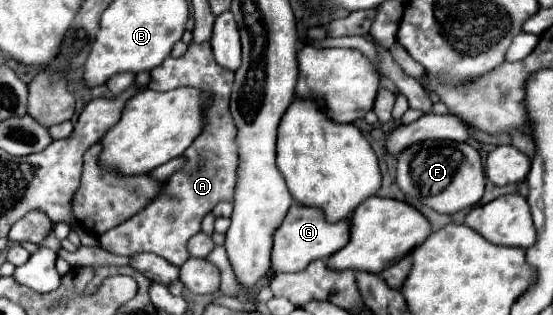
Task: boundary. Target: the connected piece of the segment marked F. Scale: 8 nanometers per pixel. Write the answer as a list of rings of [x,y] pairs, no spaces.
[[[429,139],[413,143],[401,151],[397,161],[397,185],[401,191],[425,207],[439,213],[457,213],[465,207],[475,205],[483,197],[485,173],[481,155],[469,143]]]

